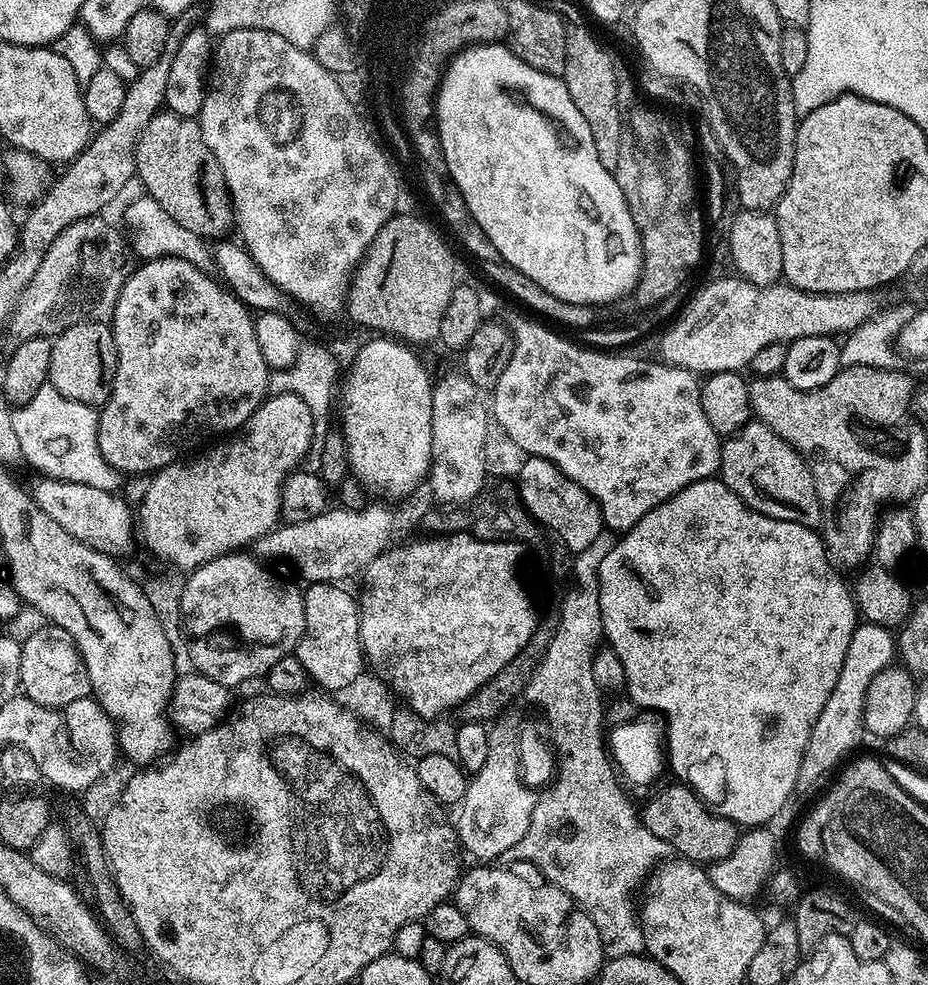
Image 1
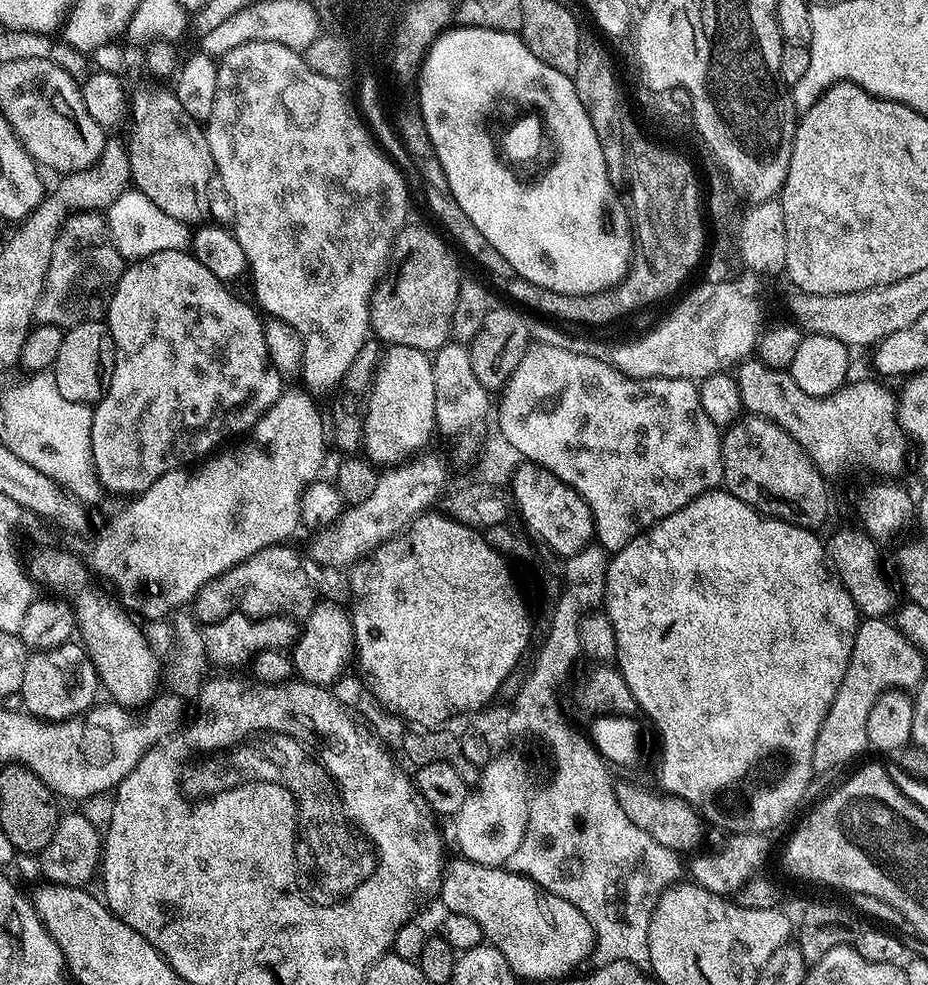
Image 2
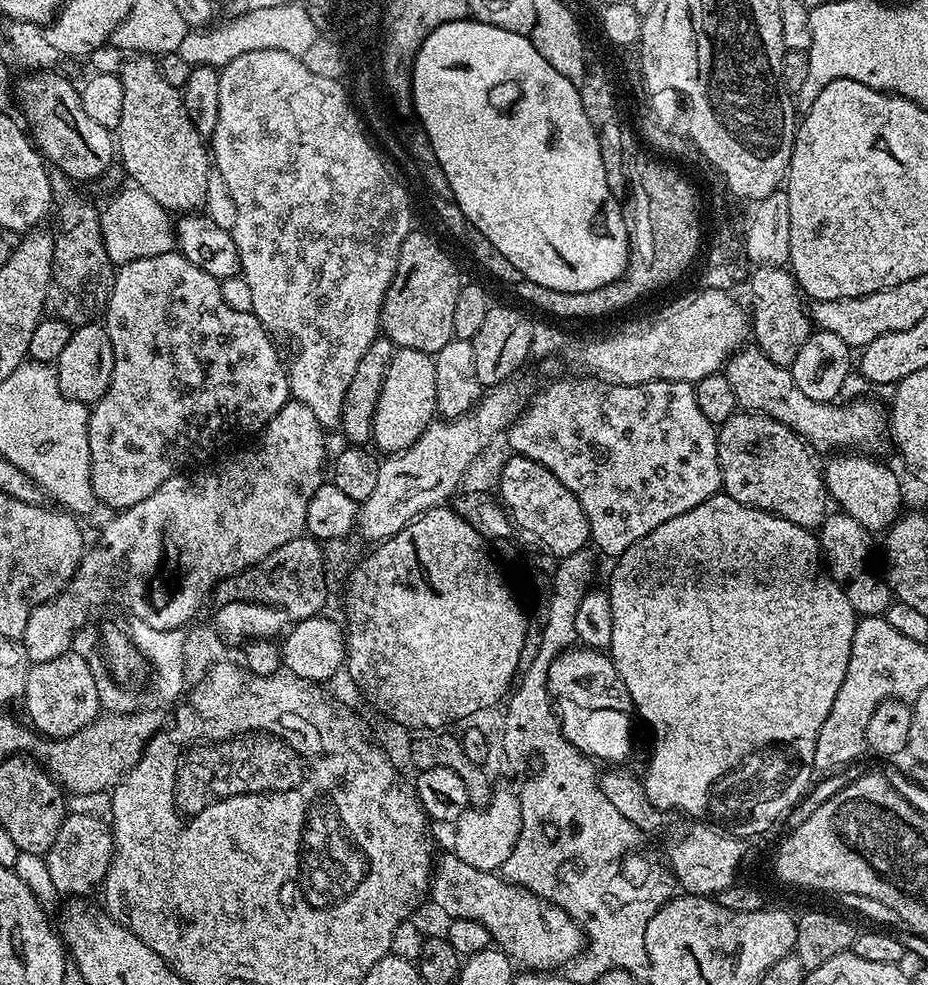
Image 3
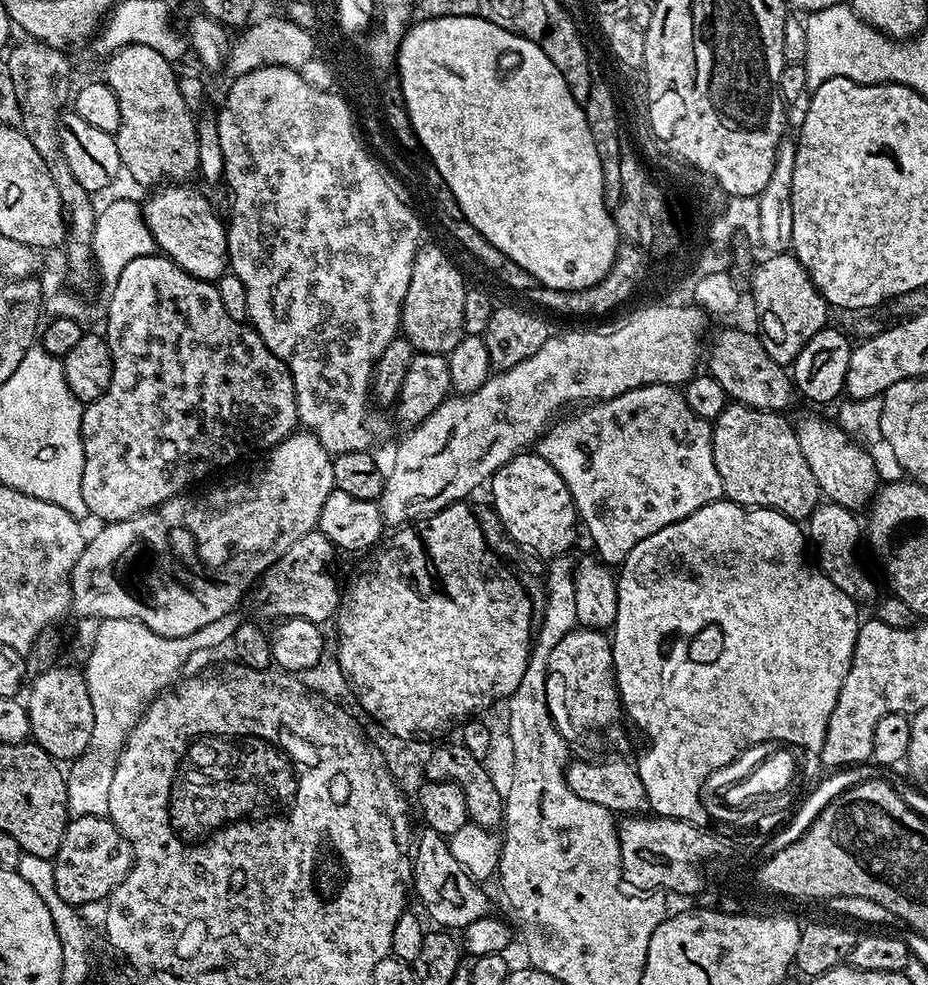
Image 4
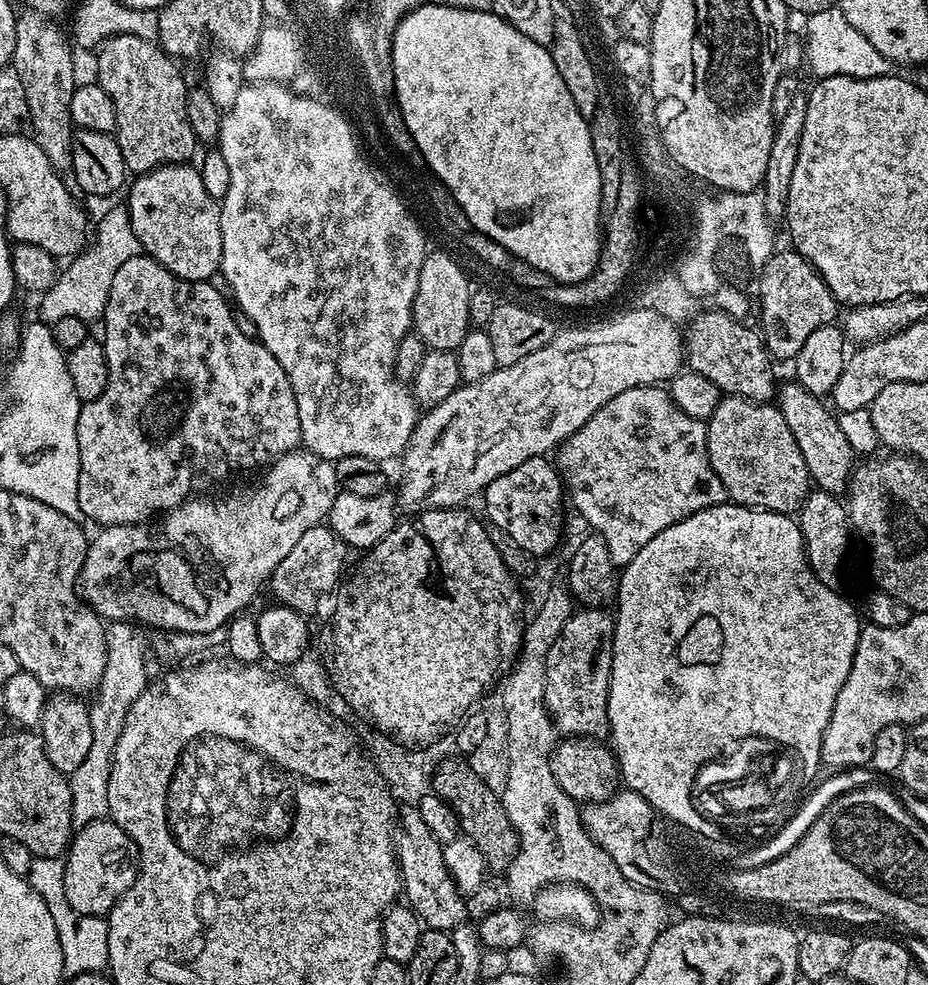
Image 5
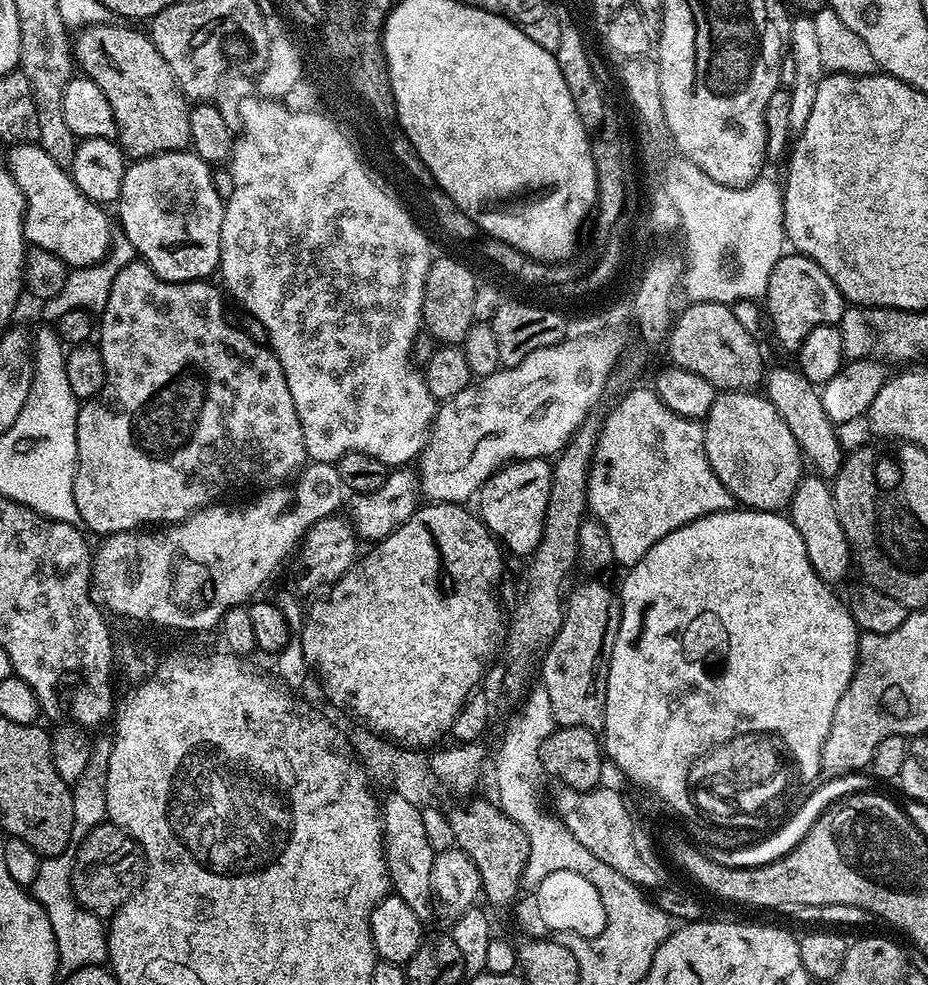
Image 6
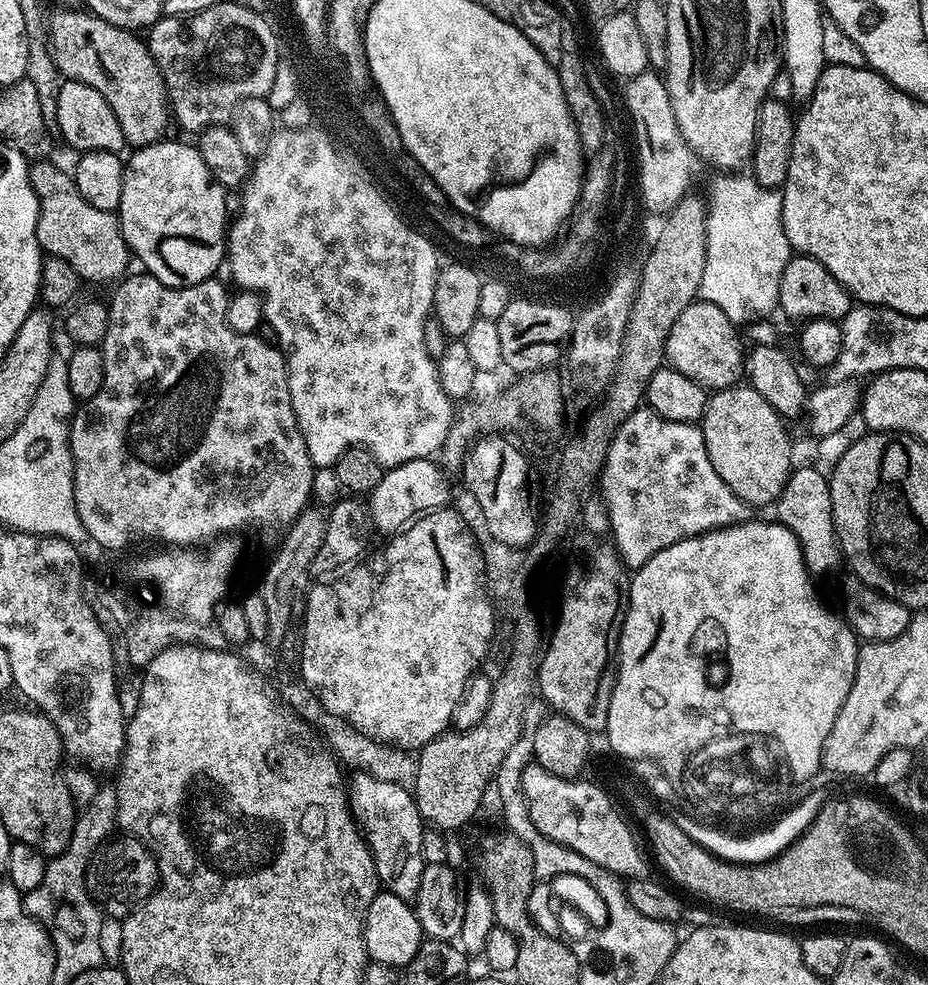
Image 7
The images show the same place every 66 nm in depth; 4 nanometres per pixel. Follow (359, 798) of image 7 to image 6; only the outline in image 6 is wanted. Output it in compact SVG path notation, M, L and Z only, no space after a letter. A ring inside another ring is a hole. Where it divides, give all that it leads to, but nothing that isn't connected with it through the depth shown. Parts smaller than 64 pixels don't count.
M395 794L387 797L388 801L382 804L382 819L384 821L384 856L388 860L388 879L390 888L395 895L410 906L422 918L427 917L428 907L434 904L432 890L432 858L433 851L430 842L426 842L426 830L422 827L422 814L420 808L414 802L406 802L406 798Z

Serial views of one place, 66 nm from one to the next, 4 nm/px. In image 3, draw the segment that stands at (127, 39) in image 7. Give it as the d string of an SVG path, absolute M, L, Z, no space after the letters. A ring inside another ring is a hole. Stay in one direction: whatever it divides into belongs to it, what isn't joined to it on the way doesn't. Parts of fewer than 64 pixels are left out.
M140 54L121 67L118 75L122 82L122 122L118 129L118 160L124 163L133 185L141 188L158 206L170 214L196 214L208 200L208 168L210 172L210 148L205 137L198 134L194 122L186 114L181 89L175 88L161 72L155 59Z

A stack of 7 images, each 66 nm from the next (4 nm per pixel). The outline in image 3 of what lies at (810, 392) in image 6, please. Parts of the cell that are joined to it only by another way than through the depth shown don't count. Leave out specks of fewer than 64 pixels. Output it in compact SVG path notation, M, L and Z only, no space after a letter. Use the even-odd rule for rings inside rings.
M836 454L827 465L823 465L824 484L828 487L828 495L834 501L835 507L839 511L845 512L854 522L862 522L862 526L867 532L873 534L883 533L891 524L902 515L905 507L904 496L900 493L900 480L884 464L879 464L868 454Z

